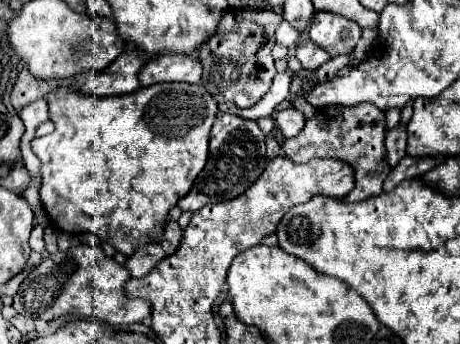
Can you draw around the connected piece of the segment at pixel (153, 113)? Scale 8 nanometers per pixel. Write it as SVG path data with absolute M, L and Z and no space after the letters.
M155 83L151 87L141 87L135 93L117 95L117 97L83 95L81 91L59 87L59 89L55 89L55 91L51 91L47 95L47 103L49 103L49 119L53 121L55 131L49 133L49 135L45 135L45 137L35 137L31 141L31 149L33 149L33 153L41 161L41 177L43 177L41 203L45 207L45 213L47 213L49 221L59 231L67 231L67 233L85 233L85 231L91 231L99 239L111 243L125 257L133 255L139 245L147 245L147 243L153 243L157 239L161 239L161 235L163 235L163 223L167 223L169 209L175 207L177 201L183 195L187 195L187 191L191 189L195 177L199 175L199 171L205 167L205 161L207 161L207 139L209 139L209 131L211 131L215 115L217 115L217 103L205 91L205 87L199 85L199 83L197 85L189 85L189 83Z

